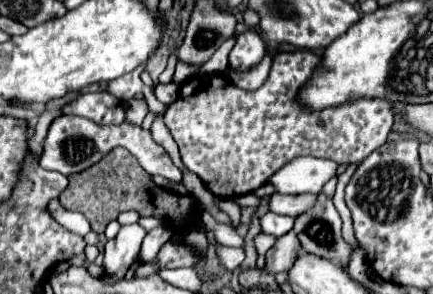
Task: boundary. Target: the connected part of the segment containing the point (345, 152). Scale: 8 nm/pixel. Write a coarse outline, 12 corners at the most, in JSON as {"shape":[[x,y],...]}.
{"shape":[[278,51],[256,91],[182,83],[164,123],[216,197],[300,155],[364,161],[390,101],[300,103],[322,57]]}

